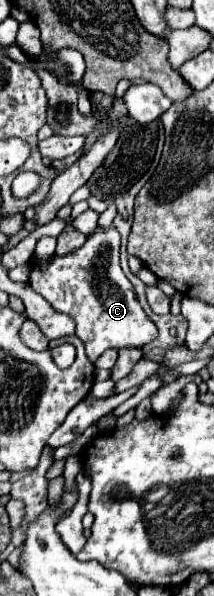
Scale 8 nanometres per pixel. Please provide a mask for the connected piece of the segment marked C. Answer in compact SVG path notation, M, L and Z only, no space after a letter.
M107 227L87 235L85 243L67 255L31 259L29 285L43 295L55 311L61 311L75 321L75 333L85 343L91 363L107 349L143 347L157 337L157 325L143 311L131 281L119 265L119 243L119 231Z

